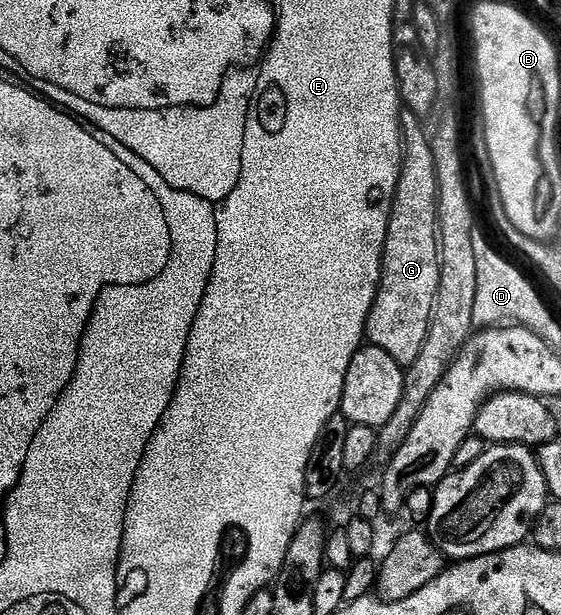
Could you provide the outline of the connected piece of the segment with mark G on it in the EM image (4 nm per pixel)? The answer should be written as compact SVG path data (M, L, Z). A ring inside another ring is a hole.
M402 108L401 136L403 138L403 156L401 174L393 200L393 210L389 216L389 230L385 240L385 255L381 258L381 285L377 289L377 298L369 312L365 324L365 336L368 344L379 347L403 367L408 367L419 359L423 343L429 334L429 325L433 321L433 306L437 303L439 275L441 274L441 254L439 252L439 226L437 224L437 176L435 175L435 155L430 134L425 134L422 118Z

